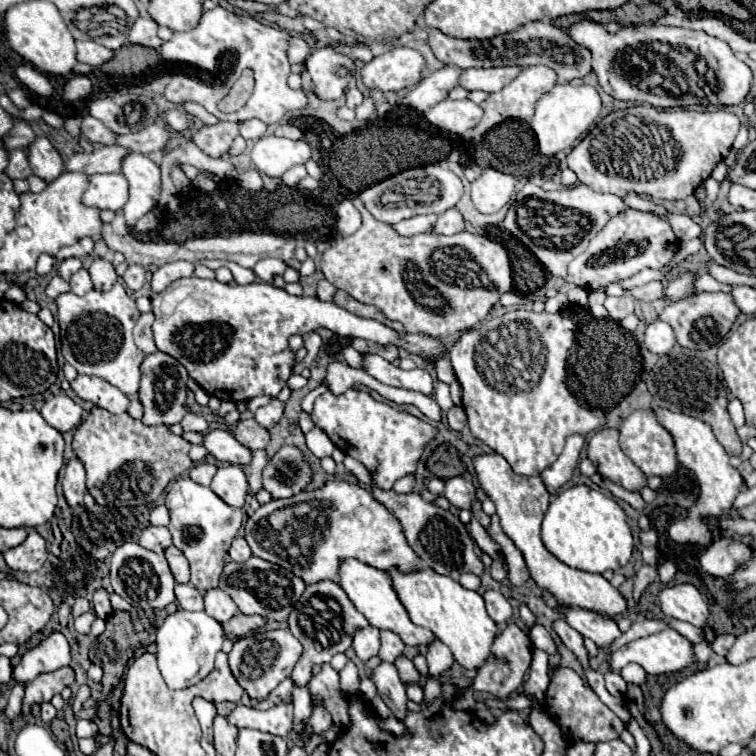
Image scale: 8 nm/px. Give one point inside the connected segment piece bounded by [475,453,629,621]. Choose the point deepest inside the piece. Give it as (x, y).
(521, 502)

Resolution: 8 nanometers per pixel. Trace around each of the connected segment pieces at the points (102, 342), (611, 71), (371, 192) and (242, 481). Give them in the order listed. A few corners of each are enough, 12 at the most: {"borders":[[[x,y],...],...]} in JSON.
{"borders":[[[121,283],[57,297],[61,353],[135,395],[141,313]],[[703,31],[565,33],[599,85],[659,109],[737,105],[749,67]],[[441,165],[407,169],[365,189],[375,219],[393,225],[445,213],[463,183]],[[223,465],[209,485],[227,505],[243,507],[247,477]]]}

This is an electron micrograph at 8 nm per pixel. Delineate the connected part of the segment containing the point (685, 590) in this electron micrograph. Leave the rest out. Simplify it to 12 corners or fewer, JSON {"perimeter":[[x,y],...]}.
{"perimeter":[[693,585],[659,593],[665,617],[695,627],[707,621],[707,603]]}

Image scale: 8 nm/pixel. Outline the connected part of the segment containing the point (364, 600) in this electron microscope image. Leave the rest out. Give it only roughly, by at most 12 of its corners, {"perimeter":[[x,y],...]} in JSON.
{"perimeter":[[341,563],[341,589],[373,627],[405,645],[437,639],[411,623],[389,573]]}

